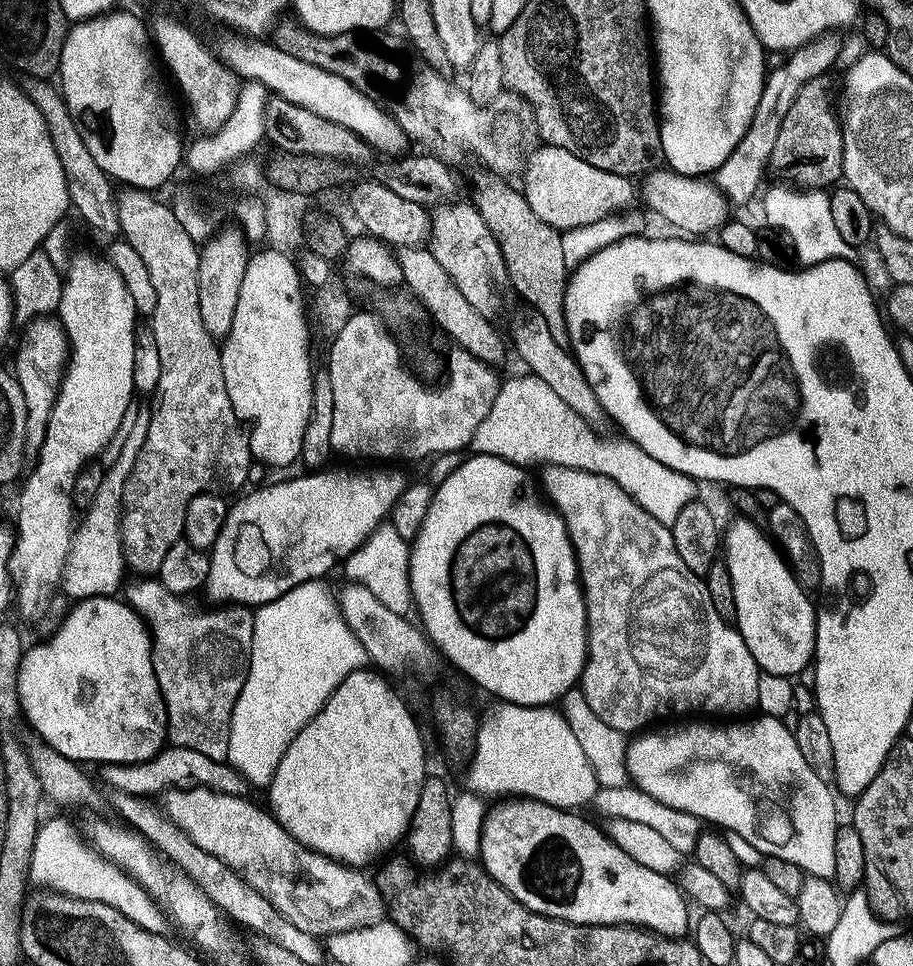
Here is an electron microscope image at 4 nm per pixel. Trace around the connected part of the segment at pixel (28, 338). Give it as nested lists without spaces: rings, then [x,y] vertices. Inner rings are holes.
[[[42,315],[28,322],[23,330],[25,330],[24,337],[21,338],[20,349],[16,352],[14,375],[26,398],[28,411],[26,414],[26,430],[28,431],[26,448],[29,453],[36,454],[39,453],[44,441],[44,431],[56,401],[65,367],[70,359],[70,349],[68,336],[64,333],[64,328],[57,317]]]

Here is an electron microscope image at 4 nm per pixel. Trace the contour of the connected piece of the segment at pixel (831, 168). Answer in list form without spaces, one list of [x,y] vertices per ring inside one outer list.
[[[827,75],[819,76],[798,90],[790,110],[786,110],[774,154],[768,159],[769,169],[773,173],[776,171],[781,181],[797,189],[828,190],[844,175],[842,130],[837,113],[834,108],[832,112],[832,104],[828,101],[828,79]]]

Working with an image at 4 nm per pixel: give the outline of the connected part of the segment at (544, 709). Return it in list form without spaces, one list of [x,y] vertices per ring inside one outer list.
[[[508,701],[493,705],[477,725],[476,744],[464,778],[464,784],[470,791],[492,794],[496,796],[494,798],[507,796],[538,800],[565,810],[576,810],[578,806],[593,801],[599,789],[596,774],[559,709],[549,705],[511,704]]]

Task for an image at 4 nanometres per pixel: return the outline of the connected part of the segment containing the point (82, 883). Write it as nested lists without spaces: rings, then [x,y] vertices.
[[[45,819],[37,828],[36,839],[32,842],[32,857],[28,862],[27,879],[31,883],[33,880],[36,886],[44,890],[113,906],[124,917],[130,918],[143,929],[160,935],[167,933],[169,923],[148,892],[123,869],[104,859],[87,843],[84,844],[77,840],[70,823],[64,820]]]

